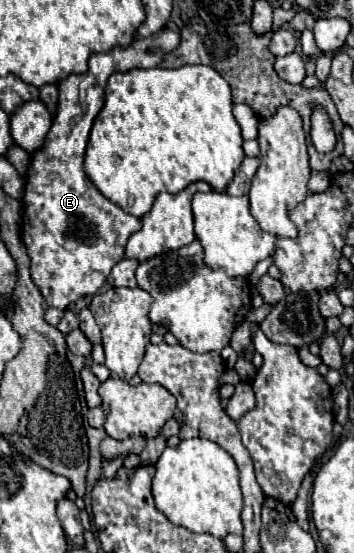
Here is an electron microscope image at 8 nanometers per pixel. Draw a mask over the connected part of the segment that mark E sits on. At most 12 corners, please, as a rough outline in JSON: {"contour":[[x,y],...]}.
{"contour":[[171,28],[59,82],[31,154],[23,242],[49,306],[95,294],[139,218],[83,170],[111,72],[153,68]]}

